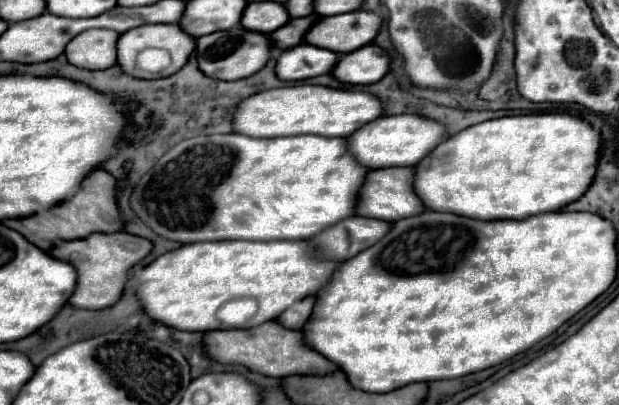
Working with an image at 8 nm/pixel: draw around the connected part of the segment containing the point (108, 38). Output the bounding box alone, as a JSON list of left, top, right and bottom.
[66,29,120,71]

